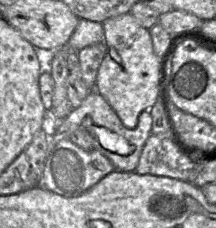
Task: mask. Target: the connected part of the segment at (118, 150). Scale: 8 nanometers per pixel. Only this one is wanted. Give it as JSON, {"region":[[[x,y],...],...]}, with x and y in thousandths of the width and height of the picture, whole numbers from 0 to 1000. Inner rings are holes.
{"region":[[[440,390],[421,395],[370,465],[343,474],[292,531],[269,535],[255,583],[222,596],[218,684],[273,618],[319,610],[324,588],[361,561],[389,561],[421,588],[435,654],[486,680],[537,746],[611,754],[625,750],[662,640],[699,592],[704,513],[690,487],[657,487],[630,557],[597,566],[569,548],[495,439]]]}

